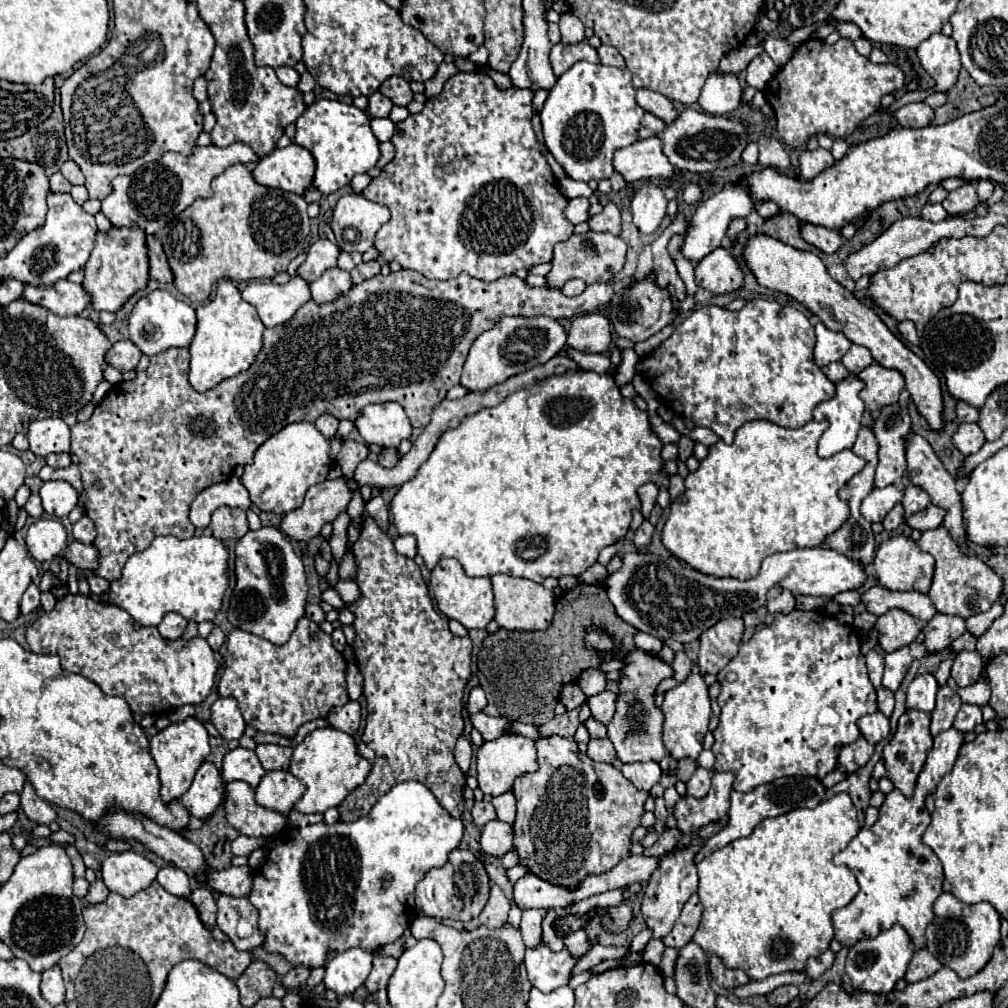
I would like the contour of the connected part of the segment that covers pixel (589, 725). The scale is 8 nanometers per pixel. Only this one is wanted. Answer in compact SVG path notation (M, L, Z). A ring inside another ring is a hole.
M588 718L588 720L584 722L584 726L586 726L586 730L588 730L588 734L590 734L592 738L604 738L604 736L606 736L606 726L600 724L600 722L596 722L594 718Z

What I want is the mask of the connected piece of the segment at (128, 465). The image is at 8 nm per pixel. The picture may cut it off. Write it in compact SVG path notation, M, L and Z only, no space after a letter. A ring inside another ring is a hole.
M398 270L398 272L390 272L388 276L374 276L370 280L364 280L362 284L356 284L350 288L348 296L340 296L334 302L328 302L324 306L318 306L316 302L306 302L292 320L288 320L284 326L274 326L274 328L266 328L264 330L264 346L262 352L258 354L256 362L242 374L228 378L224 382L220 382L218 386L210 388L208 392L196 392L190 382L188 382L188 364L190 364L190 352L186 348L168 348L156 356L150 358L150 366L144 372L138 372L134 380L130 382L120 382L116 386L112 386L114 390L110 390L104 400L94 408L94 414L90 416L90 420L86 422L78 422L72 428L72 454L76 454L80 458L80 474L82 474L82 482L84 482L84 492L86 492L86 514L92 518L92 522L96 524L96 548L100 550L100 570L96 570L96 574L100 574L106 580L116 578L116 574L120 574L120 570L124 568L124 562L134 554L144 550L144 546L148 546L148 542L152 542L152 538L156 536L176 536L180 540L184 538L192 538L194 536L194 526L188 518L188 510L192 500L208 486L216 484L216 482L226 482L232 476L234 466L238 464L250 464L254 452L276 432L280 432L284 426L292 424L292 422L314 422L320 414L328 412L332 416L336 416L338 420L356 420L356 414L366 406L366 404L378 404L378 402L398 402L408 418L410 424L414 428L424 428L430 422L430 414L434 410L434 406L438 402L444 400L448 386L456 386L460 382L460 374L462 374L462 364L466 362L468 350L472 346L472 342L488 328L492 328L496 322L500 322L502 316L548 316L554 320L562 320L562 318L574 318L576 314L590 314L590 312L600 312L608 308L608 302L614 296L614 286L610 282L610 298L608 298L608 284L592 284L586 286L586 290L580 296L568 298L562 294L562 290L548 290L548 288L532 288L528 286L524 280L516 278L514 274L504 276L496 282L482 282L478 278L468 278L466 274L462 274L460 278L452 278L446 282L434 282L424 278L420 272L414 270ZM94 482L102 482L102 490L94 488Z

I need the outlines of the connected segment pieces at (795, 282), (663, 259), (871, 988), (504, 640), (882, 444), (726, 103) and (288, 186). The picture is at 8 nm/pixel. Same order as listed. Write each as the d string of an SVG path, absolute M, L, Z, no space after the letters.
M758 234L744 242L742 256L760 286L792 296L794 300L804 304L812 314L816 314L828 330L842 332L850 342L866 346L880 366L898 370L904 376L906 390L910 392L918 412L926 418L932 430L940 430L940 426L944 424L942 422L942 390L940 390L940 380L936 378L936 374L884 326L884 322L876 316L872 308L858 302L850 290L840 286L828 274L826 266L816 254L796 250L772 236Z
M676 214L674 222L652 242L652 254L654 254L654 274L656 274L656 282L660 288L668 290L674 288L676 296L686 296L686 286L682 282L682 278L678 276L678 270L668 254L668 242L674 234L678 234L680 230L684 230L686 226L686 218L682 214Z
M892 926L890 930L880 932L876 938L862 940L850 948L846 958L846 976L850 978L852 986L858 990L888 994L896 986L896 982L904 978L912 954L914 954L914 946L906 930L902 926Z
M578 584L576 588L568 590L558 602L556 602L556 614L548 630L542 632L510 632L500 628L496 634L488 634L482 642L482 648L478 652L478 680L482 690L488 696L488 706L482 710L488 716L504 716L516 722L526 722L540 726L548 722L554 716L554 706L560 698L562 684L576 682L578 676L588 668L598 668L602 660L612 660L614 656L600 656L594 650L586 650L584 646L584 630L592 624L604 626L610 630L610 636L614 638L616 648L628 652L634 648L634 626L628 626L620 616L616 616L614 606L608 602L604 586L598 584Z
M900 404L884 406L876 414L874 434L878 440L878 468L876 468L876 486L884 488L894 484L906 472L906 450L904 434L910 432L910 414L908 408Z
M720 70L712 72L700 92L698 104L702 106L704 112L720 116L720 114L730 114L740 106L740 96L742 88L738 82L736 74L724 74Z
M296 144L276 148L272 154L258 160L252 176L262 186L302 196L304 190L312 186L312 154Z

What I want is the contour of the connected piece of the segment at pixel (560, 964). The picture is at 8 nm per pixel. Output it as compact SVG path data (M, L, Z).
M540 944L534 950L526 950L524 954L528 980L540 992L552 992L560 986L566 986L576 962L578 960L570 956L566 948L562 952L552 952L546 944Z

